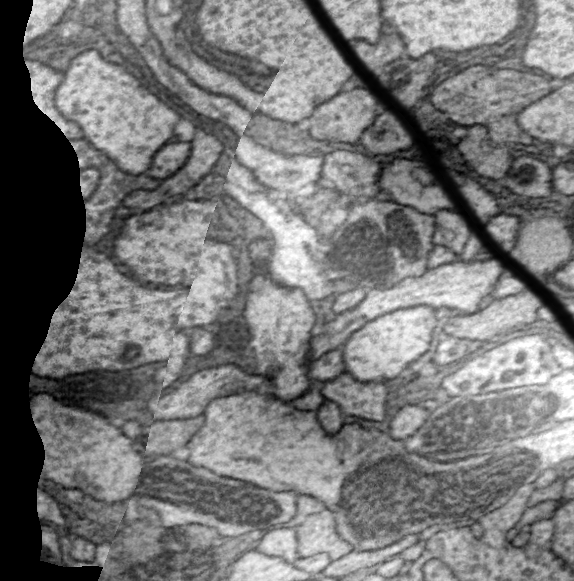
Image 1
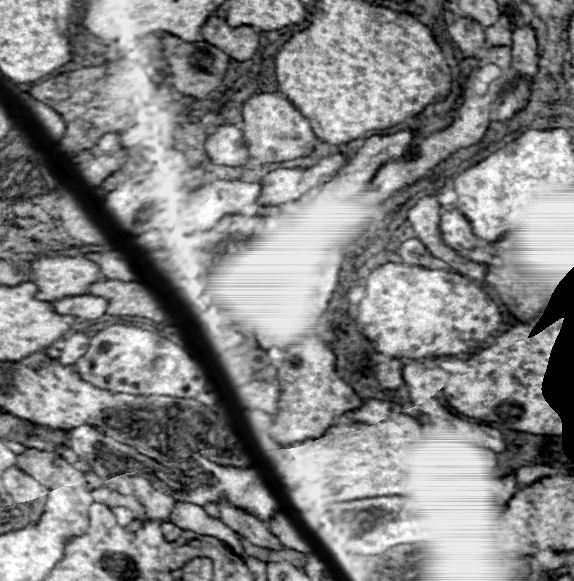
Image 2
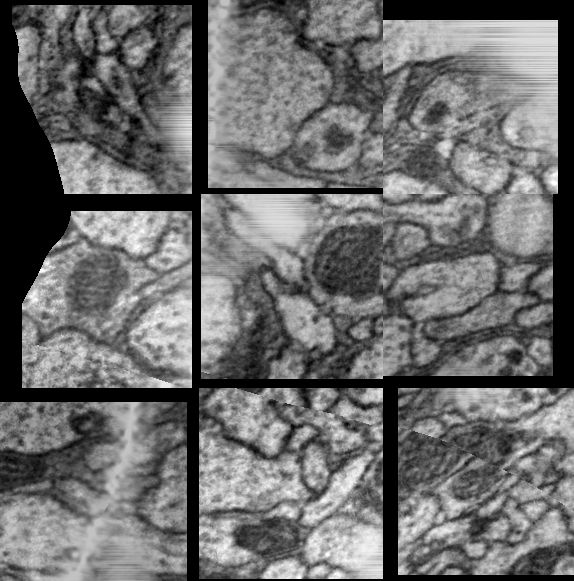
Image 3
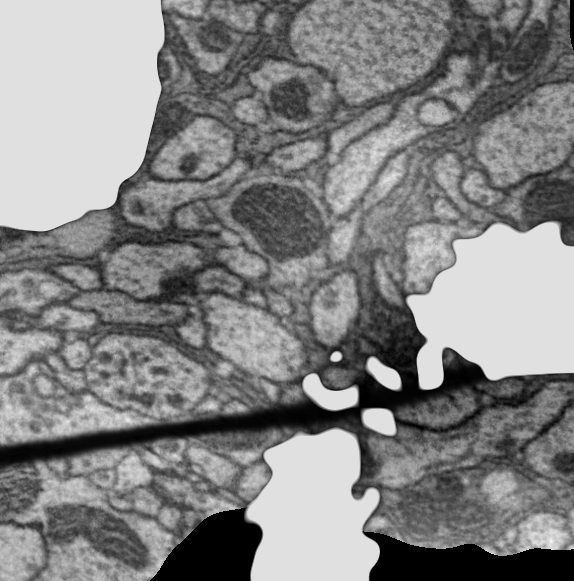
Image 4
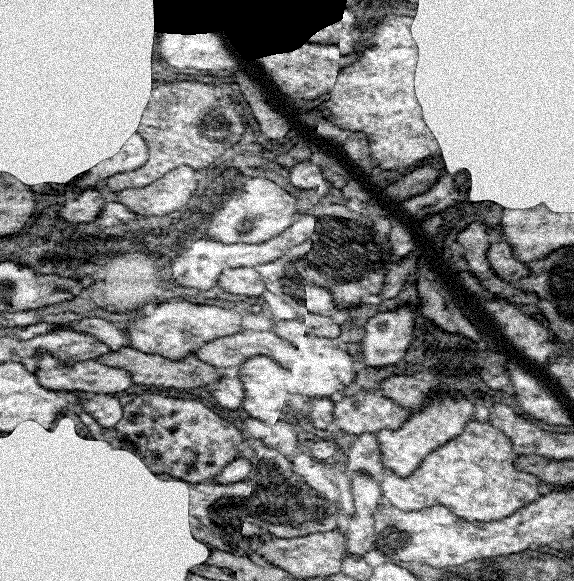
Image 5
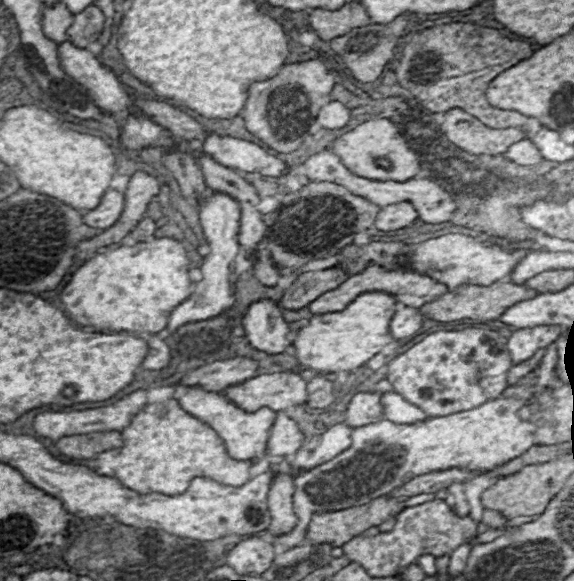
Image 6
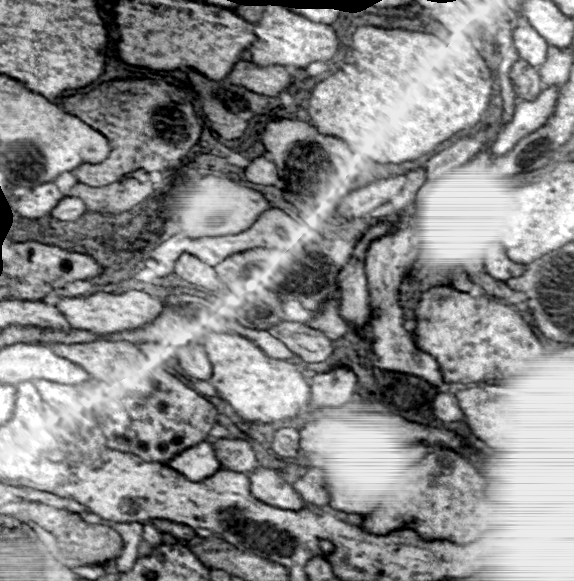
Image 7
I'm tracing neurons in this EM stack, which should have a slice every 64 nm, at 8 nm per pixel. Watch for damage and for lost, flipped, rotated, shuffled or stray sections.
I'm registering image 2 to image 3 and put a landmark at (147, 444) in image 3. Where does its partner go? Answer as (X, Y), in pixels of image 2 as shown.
(435, 411)

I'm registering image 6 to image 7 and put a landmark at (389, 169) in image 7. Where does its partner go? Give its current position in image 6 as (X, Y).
(219, 121)

